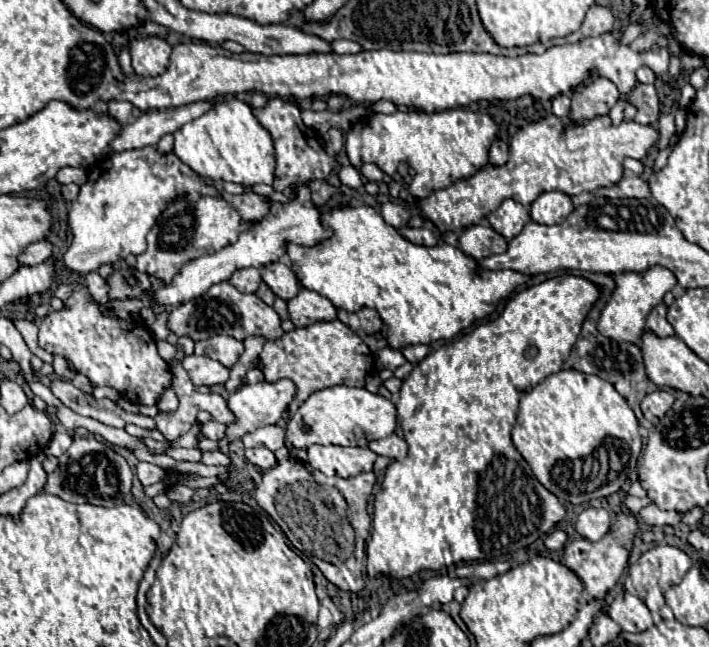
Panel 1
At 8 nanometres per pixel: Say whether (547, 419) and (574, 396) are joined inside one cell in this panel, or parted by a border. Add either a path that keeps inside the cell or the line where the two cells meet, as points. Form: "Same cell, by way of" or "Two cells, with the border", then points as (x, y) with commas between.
Same cell, by way of (556, 407)

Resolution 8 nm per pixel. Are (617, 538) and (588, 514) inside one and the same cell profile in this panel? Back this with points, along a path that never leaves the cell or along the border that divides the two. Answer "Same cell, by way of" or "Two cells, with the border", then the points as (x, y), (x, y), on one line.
Two cells, with the border (578, 536), (581, 538), (586, 538), (587, 540), (593, 542), (601, 541), (609, 533), (609, 530), (613, 525), (614, 517)

